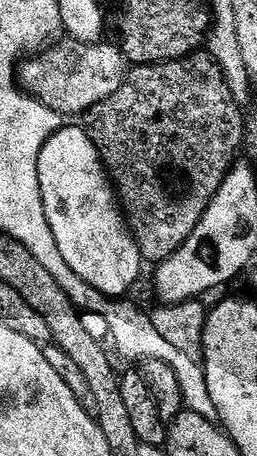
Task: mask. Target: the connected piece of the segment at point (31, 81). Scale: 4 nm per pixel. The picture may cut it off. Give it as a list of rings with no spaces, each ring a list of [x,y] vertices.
[[[77,44],[72,56],[53,52],[52,59],[46,55],[31,58],[27,62],[29,65],[26,73],[29,92],[65,116],[84,113],[98,105],[107,104],[125,86],[128,63],[119,46],[92,44]]]

